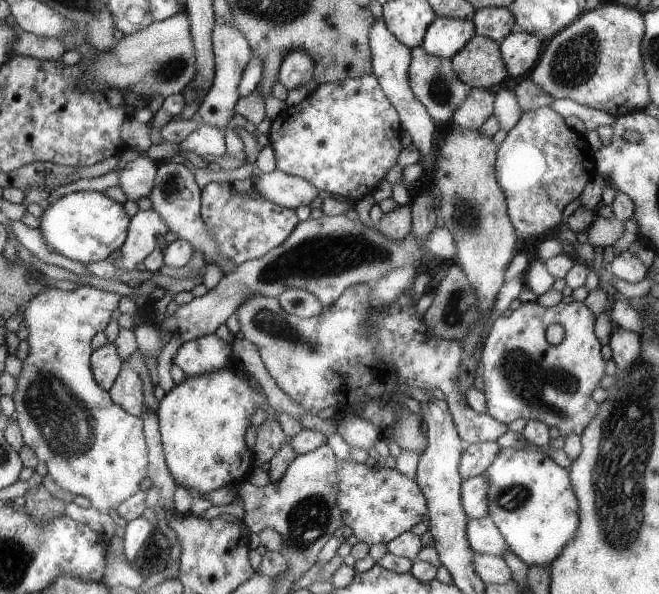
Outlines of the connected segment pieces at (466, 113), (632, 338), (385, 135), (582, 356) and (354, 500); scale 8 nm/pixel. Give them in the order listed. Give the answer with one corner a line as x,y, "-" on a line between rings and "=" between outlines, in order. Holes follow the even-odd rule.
482,88
470,91
467,101
456,110
451,124
468,131
478,131
493,115
495,95
=
622,328
612,329
609,345
612,348
612,360
620,371
632,370
643,354
640,336
=
374,74
347,81
318,84
317,90
300,105
287,106
272,121
268,132
270,146
276,155
276,169
285,174
305,179
318,191
344,196
350,203
357,203
370,195
370,190
384,178
386,170
397,164
402,152
400,144
399,112
392,106
386,92
379,86
=
528,301
522,303
508,318
499,315
487,332
481,350
480,375
484,379
487,414
506,425
519,418
526,421
538,420
544,422
550,429
558,428
564,438
569,435
581,437
599,414
598,404
592,400
592,394
604,378
606,360
600,350
602,344
594,336
594,314
583,303
560,302
554,307
544,307
537,301
-
552,324
561,326
566,335
558,346
552,346
546,340
545,332
=
350,458
338,460
338,464
339,468
331,481
339,492
338,505
343,512
342,527
348,526
359,542
370,547
375,544
388,545
426,516
426,496
422,496
423,490
396,468
384,468
377,463
359,464

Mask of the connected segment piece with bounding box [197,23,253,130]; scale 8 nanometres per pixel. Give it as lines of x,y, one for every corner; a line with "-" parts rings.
230,23
216,24
211,34
211,42
213,43
215,54
215,81
209,92
201,100
197,113
198,118
206,125
225,130
230,119
235,114
236,102
241,98
238,95
238,84
252,57
253,51
244,34

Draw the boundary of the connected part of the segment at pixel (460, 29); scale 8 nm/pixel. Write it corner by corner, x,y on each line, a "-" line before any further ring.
437,17
427,29
422,48
431,56
452,59
478,31
470,19

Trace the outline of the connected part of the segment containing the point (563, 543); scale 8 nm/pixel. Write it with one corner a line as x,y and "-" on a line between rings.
528,444
524,449
501,449
497,460
483,473
489,479
489,516
505,544
528,567
550,566
579,533
579,500
571,484
569,470
560,468
542,447

